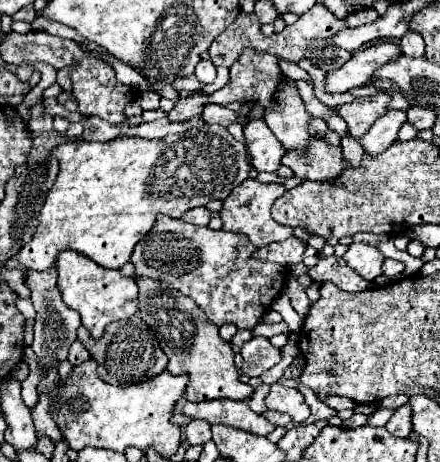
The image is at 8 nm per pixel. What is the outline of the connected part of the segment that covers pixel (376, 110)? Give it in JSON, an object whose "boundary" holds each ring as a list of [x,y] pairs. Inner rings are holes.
{"boundary":[[[379,93],[379,95],[373,95],[373,97],[359,97],[351,105],[343,105],[337,111],[347,121],[349,133],[355,139],[361,139],[369,131],[369,127],[381,115],[387,113],[387,105],[389,105],[389,95]]]}

